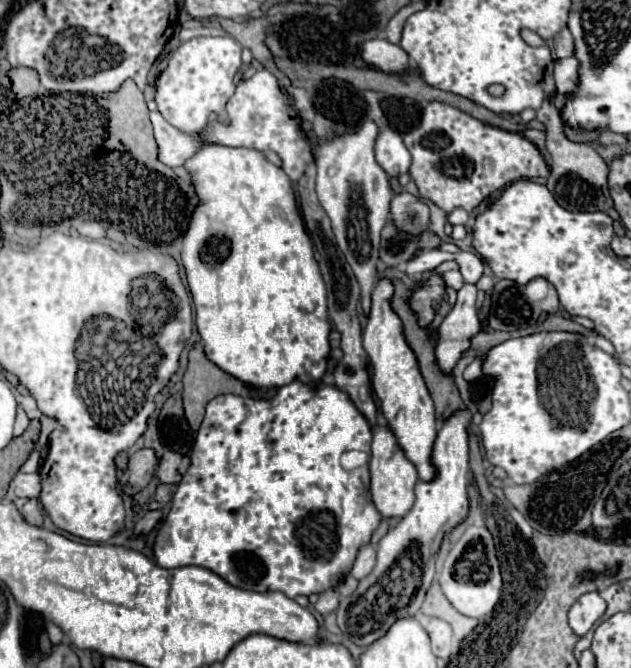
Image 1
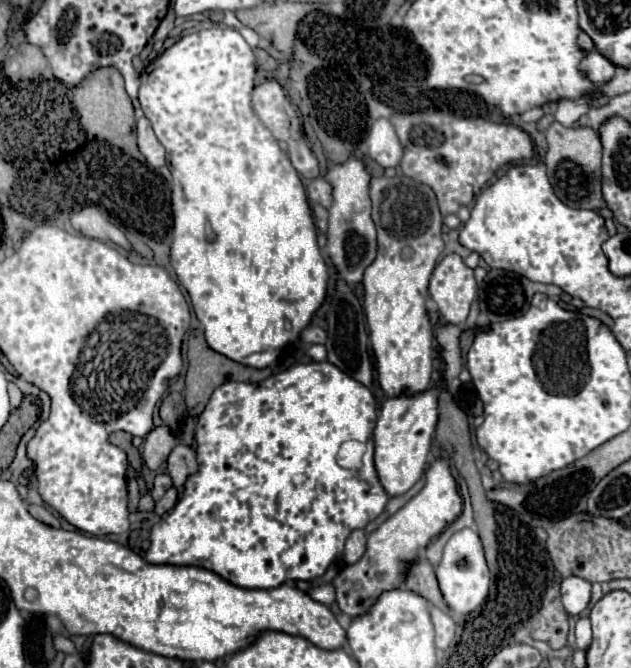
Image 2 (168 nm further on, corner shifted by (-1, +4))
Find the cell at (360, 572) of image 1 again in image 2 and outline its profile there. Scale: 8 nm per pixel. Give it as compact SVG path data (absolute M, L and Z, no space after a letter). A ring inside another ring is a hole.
M354 530L346 540L344 562L356 564L364 556L364 552L366 552L366 534L364 534L364 530Z

